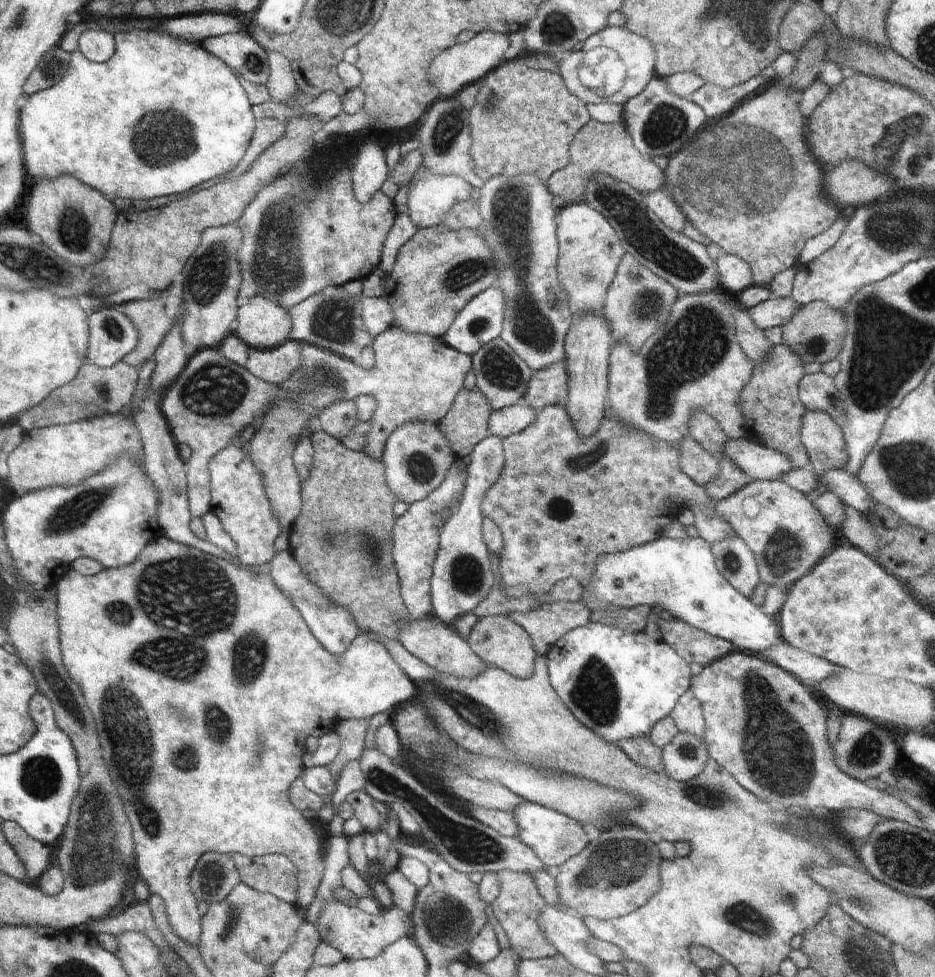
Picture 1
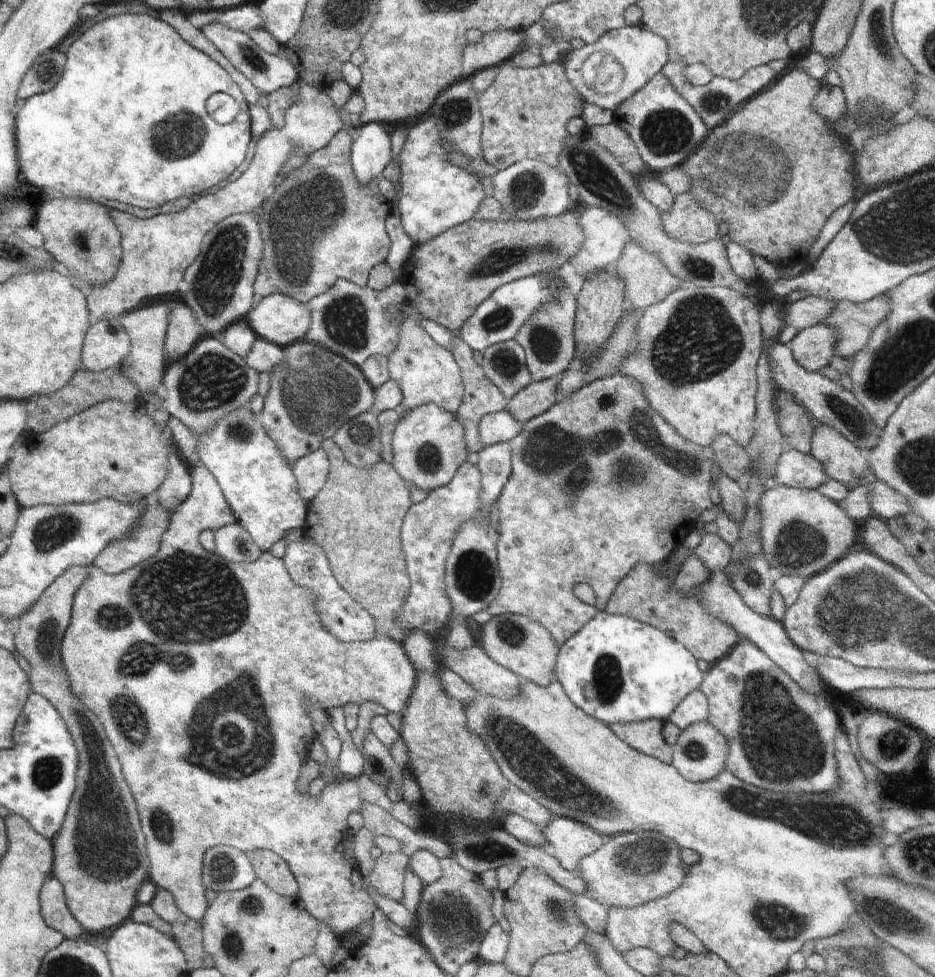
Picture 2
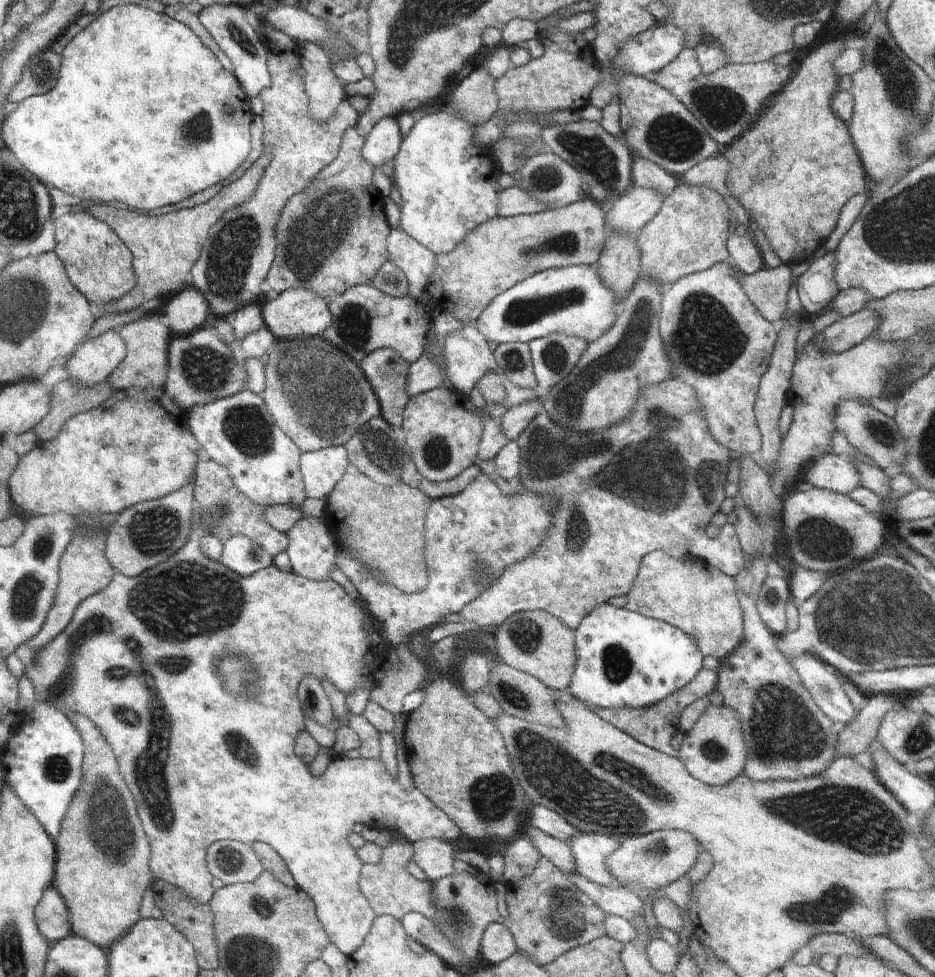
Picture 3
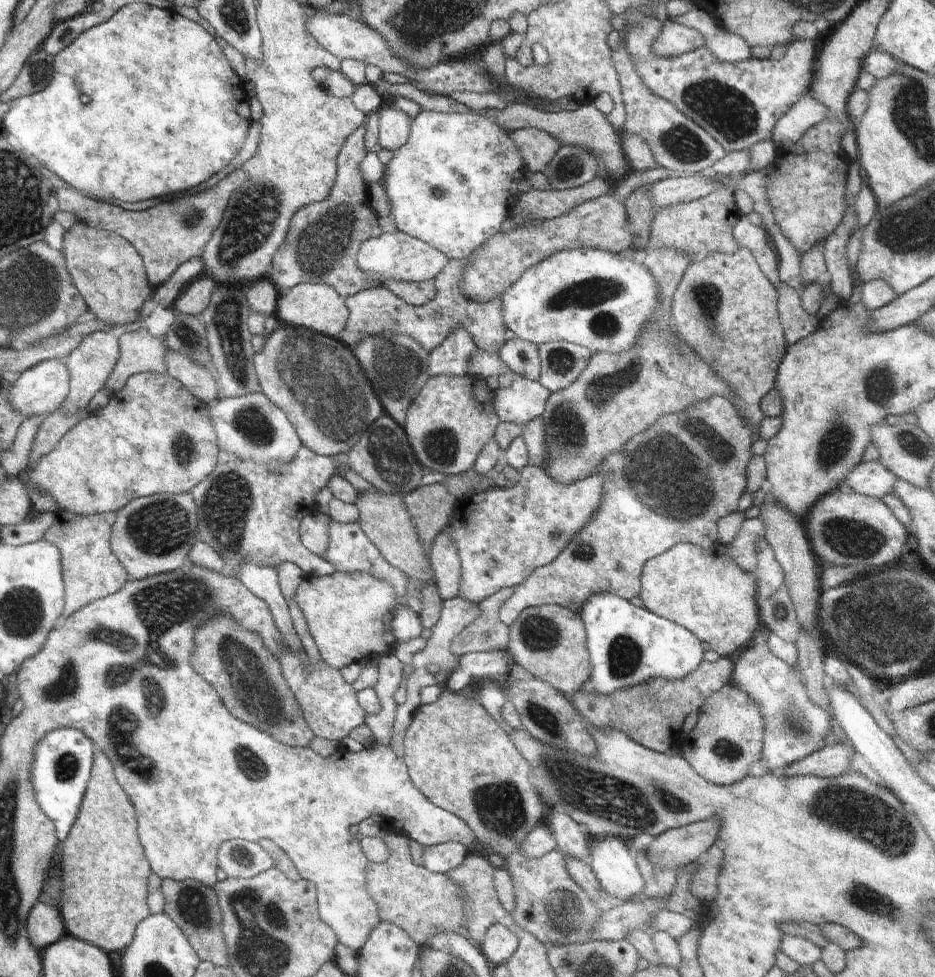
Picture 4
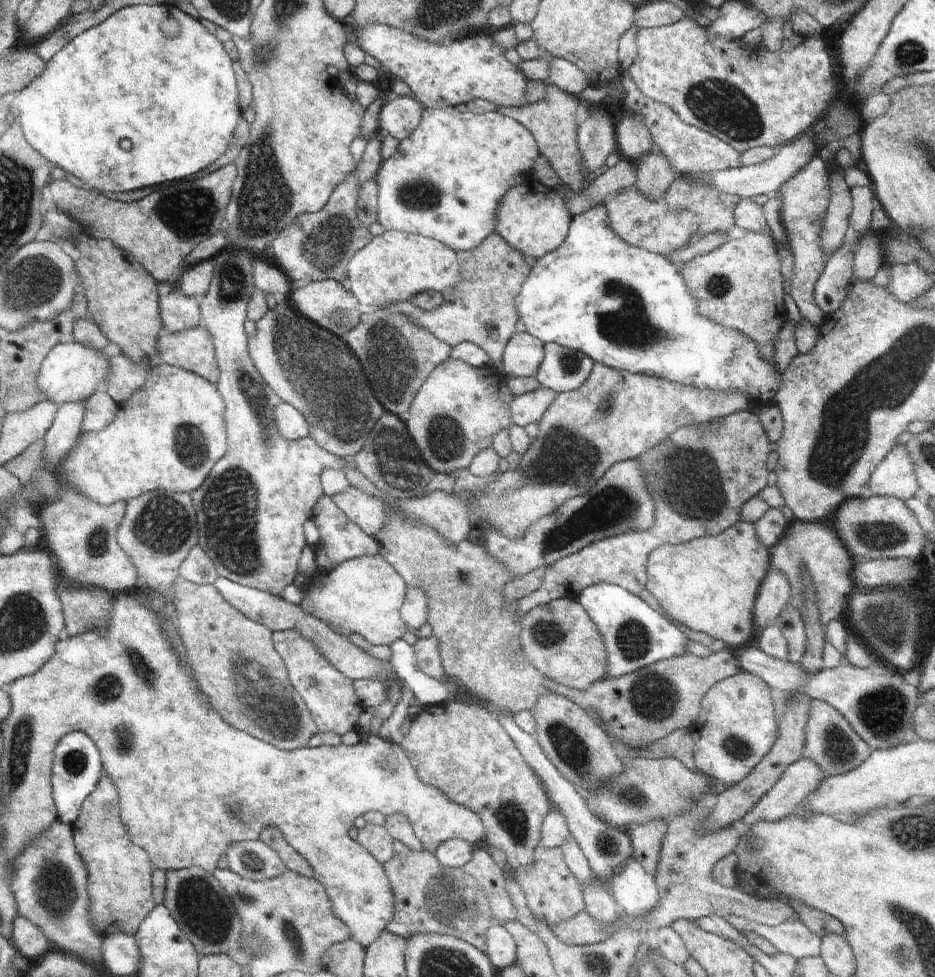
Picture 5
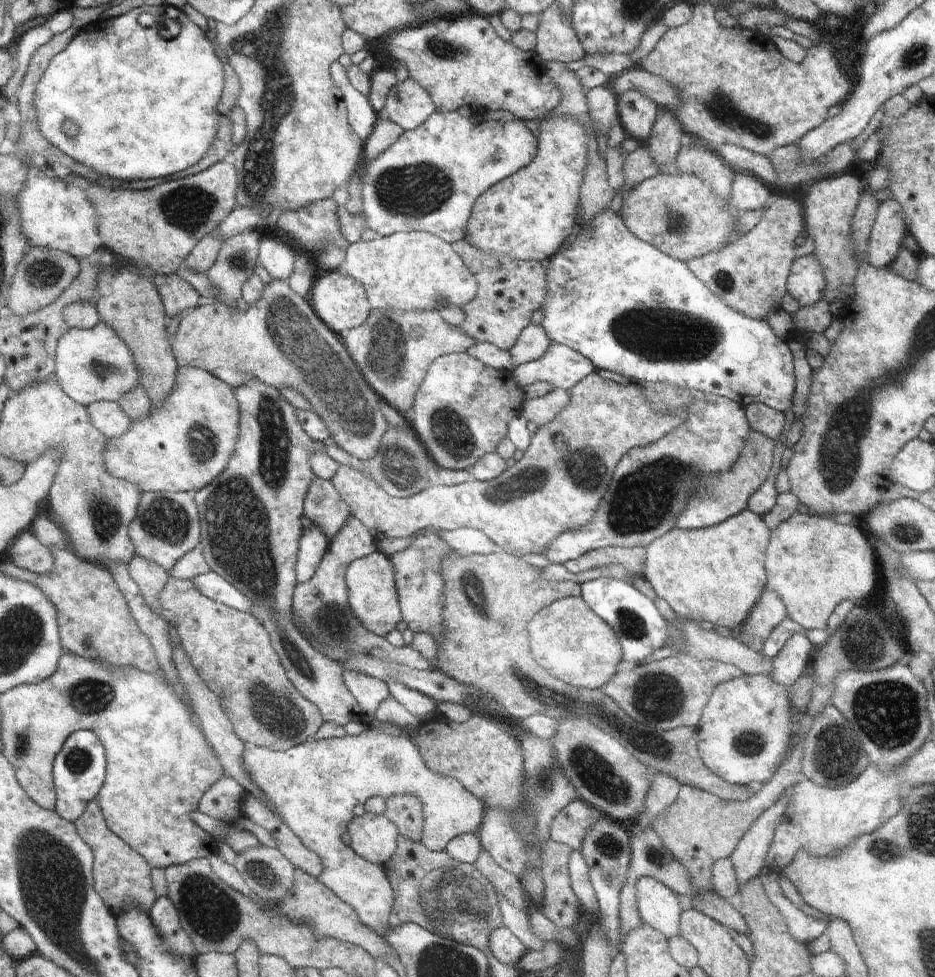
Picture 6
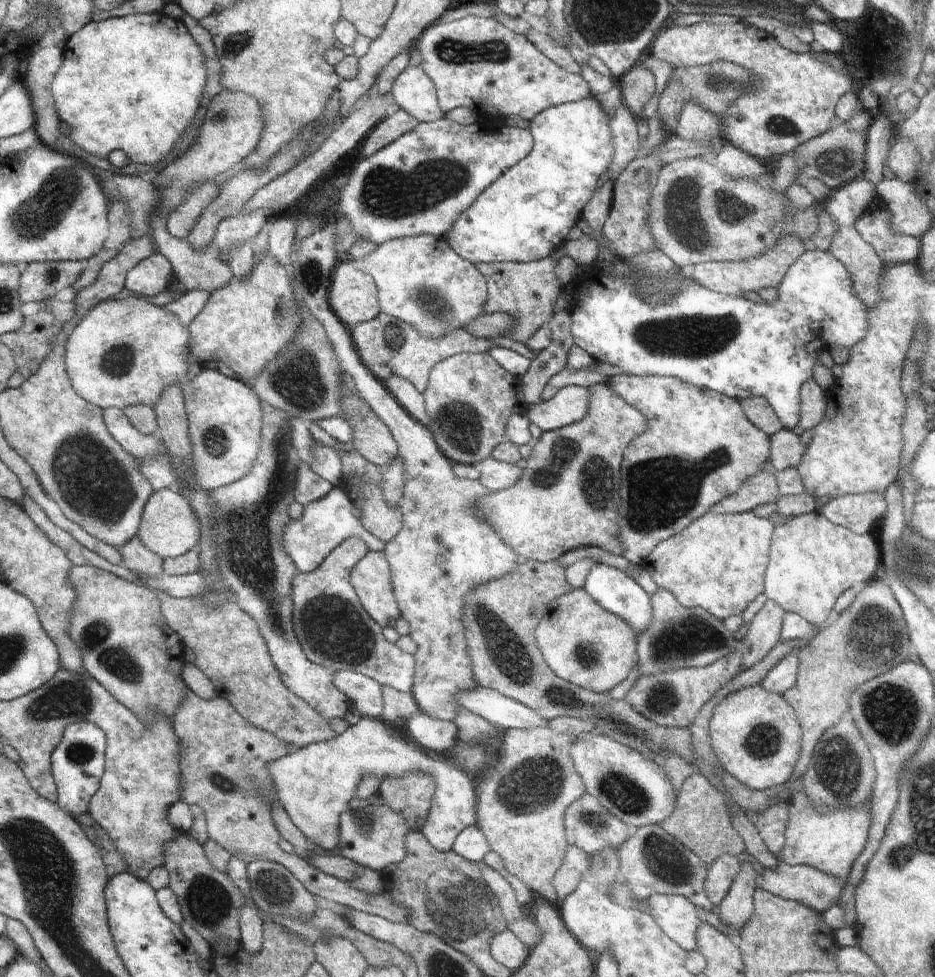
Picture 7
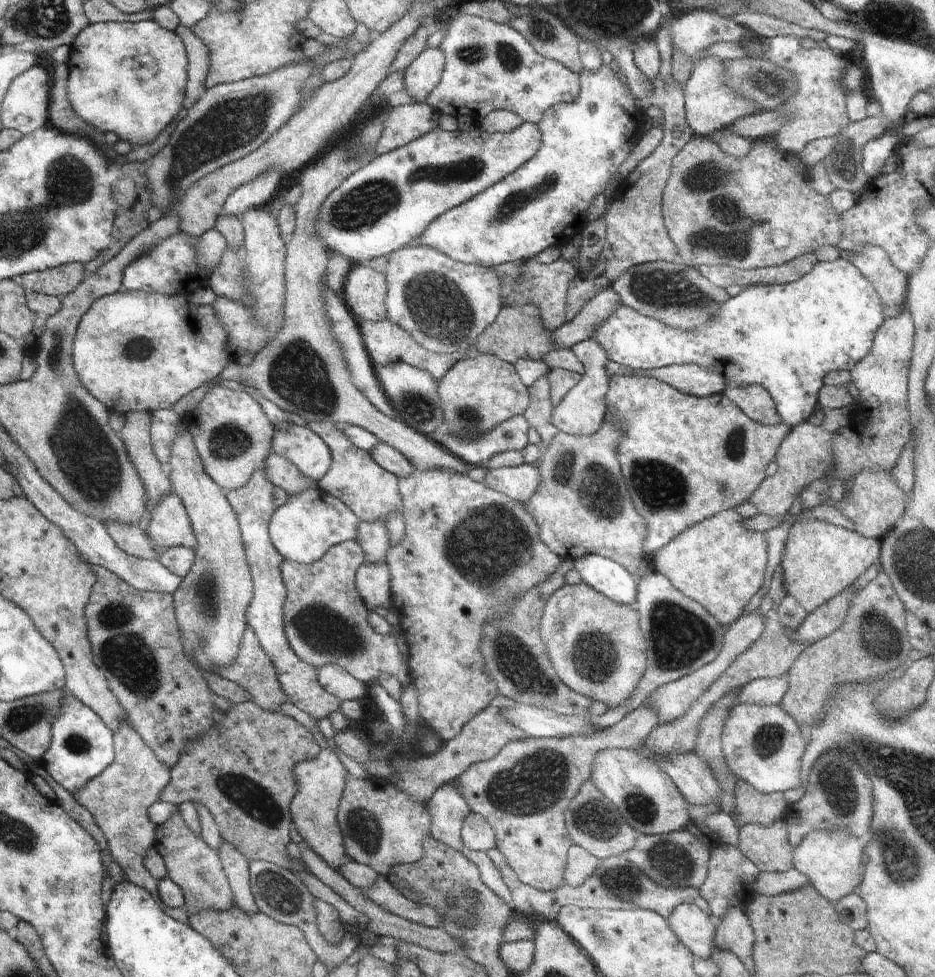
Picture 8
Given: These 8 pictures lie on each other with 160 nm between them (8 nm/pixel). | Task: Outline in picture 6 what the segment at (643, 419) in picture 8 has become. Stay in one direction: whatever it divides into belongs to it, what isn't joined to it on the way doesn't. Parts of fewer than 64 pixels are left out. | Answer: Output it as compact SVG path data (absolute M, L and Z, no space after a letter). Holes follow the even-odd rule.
M644 381L641 382L641 388L643 397L649 403L651 402L651 409L654 412L659 415L666 413L672 415L679 411L683 412L685 419L661 439L640 448L631 448L621 458L614 470L614 478L611 478L592 522L582 529L563 532L553 539L543 553L550 562L562 565L587 552L606 547L646 548L652 540L676 528L677 518L684 512L691 495L703 485L701 479L730 471L741 458L747 438L751 434L745 407L720 395L694 389L681 389L661 382Z

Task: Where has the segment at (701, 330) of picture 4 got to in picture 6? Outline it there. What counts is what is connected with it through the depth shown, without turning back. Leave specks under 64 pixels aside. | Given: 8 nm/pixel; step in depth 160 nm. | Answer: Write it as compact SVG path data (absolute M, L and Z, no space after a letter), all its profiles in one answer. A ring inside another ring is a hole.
M774 194L760 222L718 252L689 260L688 268L728 306L753 319L765 319L769 310L782 309L787 278L797 257L796 237L806 234L803 206L792 196Z

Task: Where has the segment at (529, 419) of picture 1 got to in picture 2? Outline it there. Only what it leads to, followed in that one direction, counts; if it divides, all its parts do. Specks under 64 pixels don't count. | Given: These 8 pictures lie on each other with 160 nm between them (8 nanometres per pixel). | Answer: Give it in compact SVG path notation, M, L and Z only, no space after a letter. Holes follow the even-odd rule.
M506 410L484 416L478 426L483 447L502 442L509 443L522 432L522 426L523 423L514 420L514 416Z

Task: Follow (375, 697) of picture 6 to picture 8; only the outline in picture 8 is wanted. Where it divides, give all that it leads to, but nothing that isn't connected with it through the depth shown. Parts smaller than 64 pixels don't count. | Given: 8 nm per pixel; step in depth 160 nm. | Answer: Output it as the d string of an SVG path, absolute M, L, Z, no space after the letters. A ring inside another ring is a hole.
M325 664L317 667L316 672L320 686L339 698L340 702L344 700L361 701L364 696L369 695L368 685L348 674L348 671L340 665Z

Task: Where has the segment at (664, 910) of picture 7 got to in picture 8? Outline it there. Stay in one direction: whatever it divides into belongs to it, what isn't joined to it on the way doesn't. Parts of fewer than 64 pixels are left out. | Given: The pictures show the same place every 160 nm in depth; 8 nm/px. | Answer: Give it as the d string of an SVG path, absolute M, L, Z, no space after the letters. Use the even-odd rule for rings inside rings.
M679 904L666 920L690 952L701 959L711 958L716 926L699 906Z

